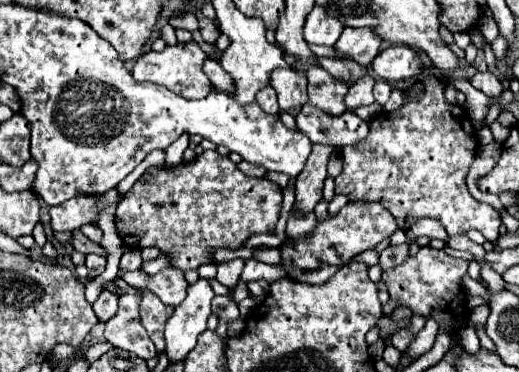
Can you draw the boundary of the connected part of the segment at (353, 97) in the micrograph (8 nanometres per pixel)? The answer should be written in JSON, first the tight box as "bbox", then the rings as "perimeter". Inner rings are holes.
{"bbox":[345,71,375,109],"perimeter":[[[367,71],[367,75],[361,75],[361,79],[357,83],[351,85],[347,97],[345,97],[345,105],[347,109],[355,109],[355,107],[361,107],[361,105],[371,105],[375,103],[375,97],[373,97],[373,77],[371,73]]]}

